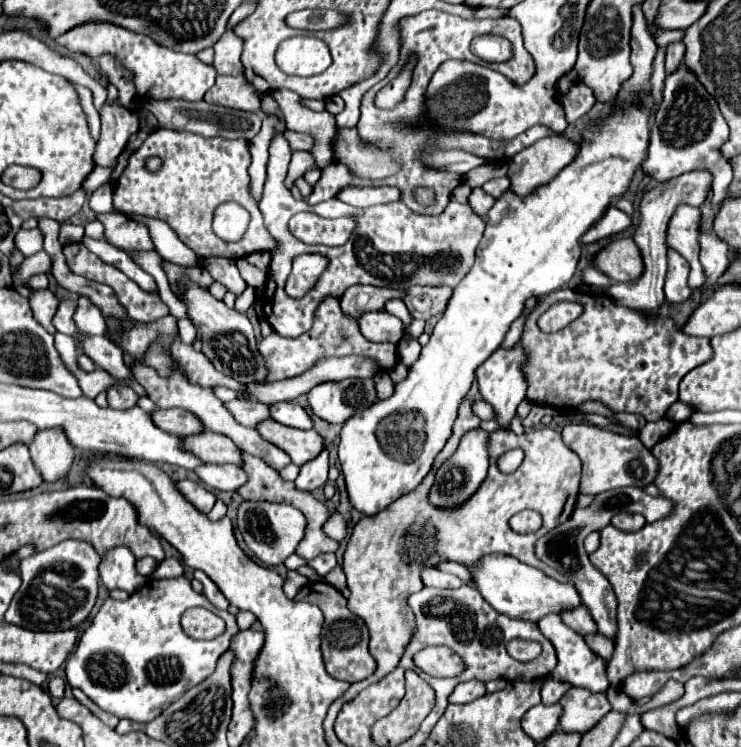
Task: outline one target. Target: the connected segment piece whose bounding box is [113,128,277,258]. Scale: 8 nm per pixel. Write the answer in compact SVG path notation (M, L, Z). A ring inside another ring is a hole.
M155 130L141 144L141 148L129 158L129 166L115 184L113 204L117 210L127 214L143 214L151 218L165 220L179 236L179 240L189 246L201 258L207 256L225 256L225 258L243 258L255 250L273 250L277 242L263 228L261 212L257 200L249 192L249 174L251 154L247 142L225 140L225 138L203 138L191 132L175 130ZM147 158L161 158L161 168L157 172L147 168ZM223 202L239 202L251 214L251 228L239 242L225 242L211 232L211 214Z

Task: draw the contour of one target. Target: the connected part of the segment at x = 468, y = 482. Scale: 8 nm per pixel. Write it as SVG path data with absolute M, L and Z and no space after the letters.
M473 428L473 432L467 432L461 438L461 444L457 446L457 452L437 470L433 488L429 490L429 504L435 508L459 508L459 504L465 504L473 492L483 484L487 476L489 456L487 456L487 432L481 428Z

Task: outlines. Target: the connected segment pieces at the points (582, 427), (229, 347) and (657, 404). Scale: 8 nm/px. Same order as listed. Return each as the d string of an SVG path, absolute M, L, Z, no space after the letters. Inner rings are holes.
M567 424L563 428L563 442L581 458L583 476L581 476L581 494L601 494L621 486L647 486L657 474L655 456L639 442L637 436L617 434L605 428L591 424Z
M189 282L183 302L187 304L189 318L195 326L201 328L203 338L203 354L215 364L219 372L225 376L235 378L237 382L249 384L249 382L265 382L265 376L269 370L265 368L265 358L257 350L257 342L253 336L253 326L245 314L239 314L237 310L231 310L225 306L225 302L215 300L209 290L203 290Z
M557 290L557 292L551 292L549 296L543 296L537 308L525 320L525 328L521 334L521 348L527 354L527 360L521 370L525 372L529 402L551 406L551 408L573 408L585 400L601 400L615 412L639 414L645 420L663 418L667 408L679 398L677 388L679 388L681 378L689 370L713 358L713 348L709 340L685 336L673 324L671 318L657 316L657 320L651 320L635 310L617 306L613 298L607 294L589 294L581 290ZM557 300L575 300L583 304L583 314L561 332L543 334L537 328L537 318Z

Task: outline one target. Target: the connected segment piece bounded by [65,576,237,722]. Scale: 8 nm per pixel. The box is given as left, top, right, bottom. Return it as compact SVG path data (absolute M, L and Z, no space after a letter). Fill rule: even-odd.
M187 578L151 580L123 602L105 600L91 626L83 630L75 652L67 658L67 682L73 688L81 688L105 712L133 722L151 722L191 686L213 674L219 656L229 648L229 638L235 632L235 616L209 604L203 594L191 588ZM193 606L221 616L227 622L225 632L215 640L189 638L181 628L181 616Z

